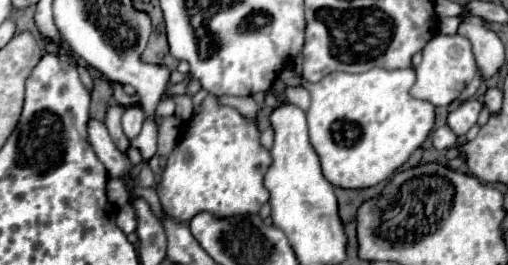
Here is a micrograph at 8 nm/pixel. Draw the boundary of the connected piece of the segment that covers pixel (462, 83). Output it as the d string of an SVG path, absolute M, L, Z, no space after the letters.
M434 35L430 43L422 49L422 63L416 67L416 83L412 87L412 95L416 99L426 99L432 105L450 105L472 81L478 73L474 63L474 53L470 41L462 35Z

